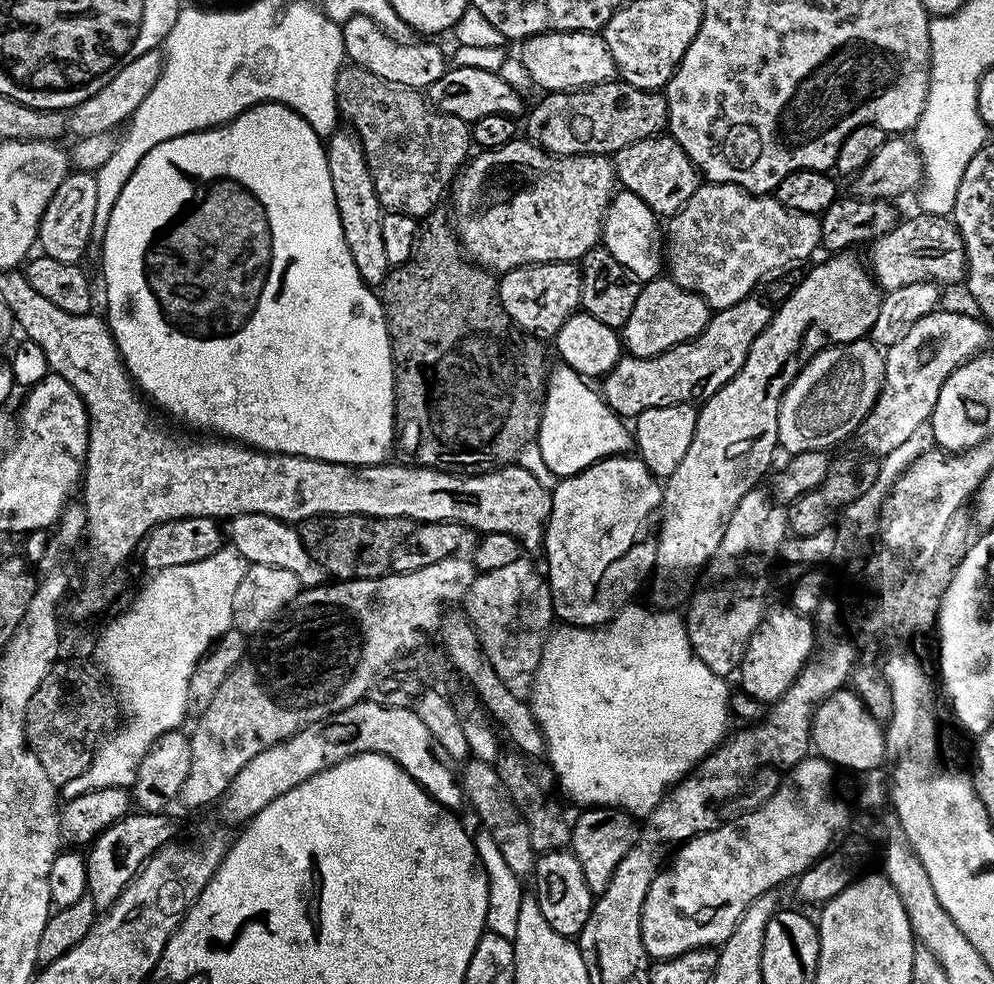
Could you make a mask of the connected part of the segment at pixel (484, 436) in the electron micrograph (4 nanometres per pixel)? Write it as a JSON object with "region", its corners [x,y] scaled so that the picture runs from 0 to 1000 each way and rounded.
{"region":[[[443,213],[437,214],[422,225],[419,233],[419,251],[414,253],[414,259],[406,268],[397,269],[384,290],[384,316],[390,328],[390,342],[394,349],[394,372],[398,380],[400,455],[408,462],[415,463],[419,466],[415,468],[428,476],[466,474],[471,478],[478,477],[479,480],[495,480],[499,476],[512,475],[526,455],[540,446],[542,429],[547,417],[548,389],[553,377],[553,367],[551,368],[551,362],[543,351],[546,349],[540,342],[524,337],[522,331],[513,323],[513,319],[505,315],[500,282],[490,272],[485,272],[469,262],[452,221],[447,221],[445,216]]]}

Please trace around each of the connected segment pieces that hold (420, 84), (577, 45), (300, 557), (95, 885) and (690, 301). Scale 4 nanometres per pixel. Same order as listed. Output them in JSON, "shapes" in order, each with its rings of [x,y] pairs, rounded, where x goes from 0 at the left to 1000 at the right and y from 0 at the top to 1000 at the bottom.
{"shapes":[[[[370,16],[352,18],[344,27],[349,60],[362,69],[372,71],[372,75],[380,75],[380,79],[388,83],[399,85],[401,89],[429,91],[434,85],[441,83],[441,79],[445,79],[445,75],[453,68],[453,62],[447,58],[447,53],[441,46],[398,41]]],[[[546,33],[526,42],[523,61],[531,77],[552,93],[574,93],[580,89],[596,89],[621,76],[620,64],[607,36],[599,33]]],[[[243,522],[234,524],[228,529],[227,543],[232,556],[249,573],[264,575],[280,575],[284,579],[292,579],[302,589],[307,599],[321,598],[327,592],[328,582],[325,573],[321,573],[308,559],[301,540],[288,532],[287,528],[272,526],[268,522]]],[[[130,827],[112,837],[102,850],[93,855],[87,866],[89,907],[98,924],[110,923],[144,882],[145,875],[176,851],[173,849],[177,841],[167,830],[165,827]]],[[[663,280],[653,285],[645,292],[642,304],[638,307],[637,314],[634,315],[634,322],[624,334],[625,351],[635,362],[660,362],[680,350],[687,350],[692,346],[697,346],[712,330],[715,318],[715,313],[704,300],[686,294],[672,280]]]]}

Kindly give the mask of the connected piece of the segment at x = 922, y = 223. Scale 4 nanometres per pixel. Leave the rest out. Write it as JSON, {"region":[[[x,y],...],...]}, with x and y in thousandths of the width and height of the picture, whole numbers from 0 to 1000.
{"region":[[[925,218],[906,223],[900,232],[876,245],[872,253],[875,279],[890,298],[924,291],[929,285],[965,290],[971,284],[972,246],[966,241],[961,226],[954,220]]]}

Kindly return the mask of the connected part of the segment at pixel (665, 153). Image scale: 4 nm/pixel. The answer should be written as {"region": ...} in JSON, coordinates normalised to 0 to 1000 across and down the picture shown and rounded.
{"region":[[[674,136],[646,140],[646,144],[634,144],[634,148],[626,148],[626,152],[618,157],[618,174],[623,190],[627,194],[642,197],[642,201],[646,201],[646,205],[650,205],[650,209],[654,209],[654,213],[664,222],[675,222],[706,186],[706,180],[696,168],[690,152],[686,152],[686,148],[682,148],[682,144]]]}

